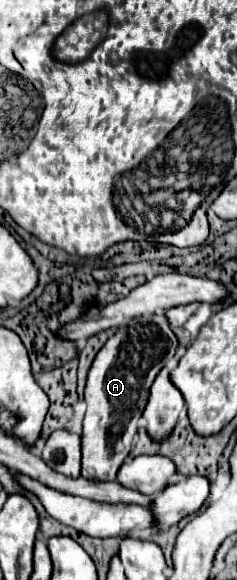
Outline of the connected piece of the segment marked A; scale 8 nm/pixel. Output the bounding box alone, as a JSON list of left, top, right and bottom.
[82,313,178,481]

